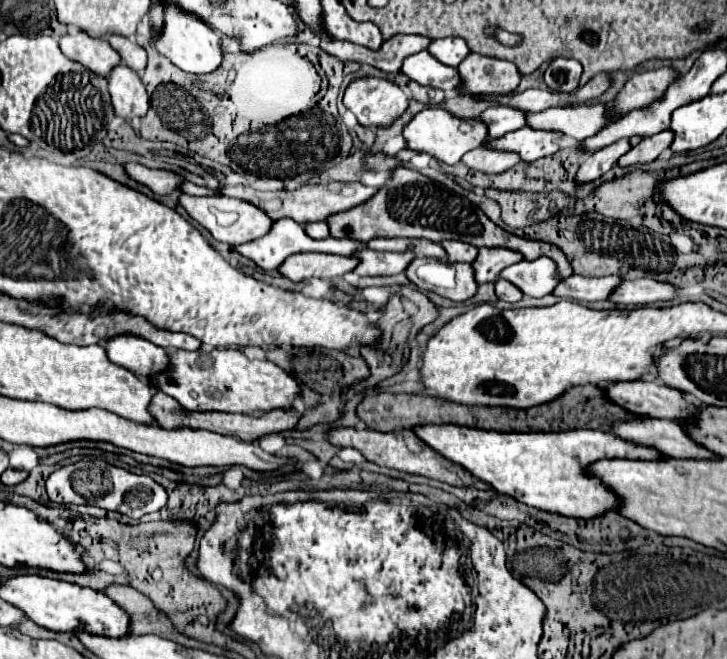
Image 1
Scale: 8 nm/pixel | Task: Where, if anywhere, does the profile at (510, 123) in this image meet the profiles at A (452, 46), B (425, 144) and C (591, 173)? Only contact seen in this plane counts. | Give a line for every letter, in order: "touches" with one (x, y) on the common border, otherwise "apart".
A: apart
B: touches (485, 126)
C: apart

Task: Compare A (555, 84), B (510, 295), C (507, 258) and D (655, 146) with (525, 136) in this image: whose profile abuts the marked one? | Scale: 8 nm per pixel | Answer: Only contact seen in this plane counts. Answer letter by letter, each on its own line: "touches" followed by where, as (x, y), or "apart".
A: apart
B: apart
C: apart
D: apart

